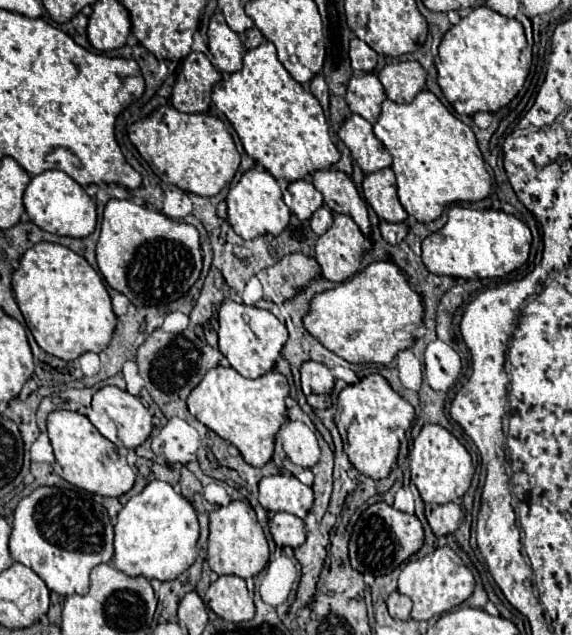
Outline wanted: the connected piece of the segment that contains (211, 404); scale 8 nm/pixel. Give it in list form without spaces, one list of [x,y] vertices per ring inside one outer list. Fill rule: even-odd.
[[[232,367],[210,369],[198,387],[188,397],[190,413],[220,435],[224,441],[232,443],[244,461],[252,467],[264,467],[274,453],[274,437],[286,417],[286,397],[290,393],[284,375],[270,371],[258,379],[246,379]]]

